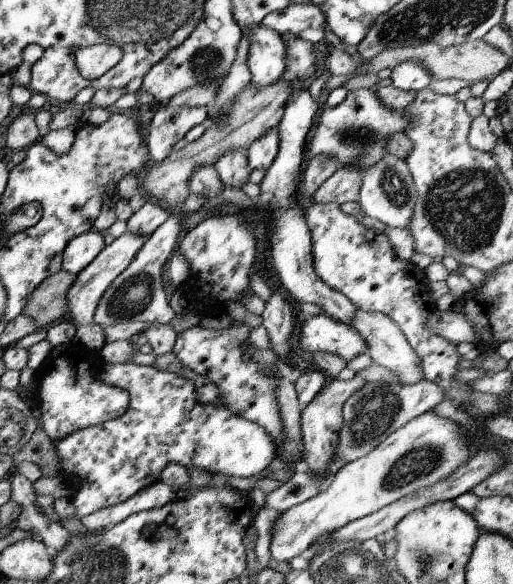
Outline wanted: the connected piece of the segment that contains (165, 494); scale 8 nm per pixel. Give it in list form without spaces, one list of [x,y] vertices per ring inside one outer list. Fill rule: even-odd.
[[[161,481],[151,485],[149,489],[143,489],[139,491],[137,495],[133,495],[131,499],[127,499],[125,503],[117,503],[117,505],[111,505],[111,507],[105,507],[105,509],[99,509],[91,515],[85,515],[85,517],[79,517],[79,515],[73,515],[73,519],[77,517],[81,521],[81,525],[85,525],[89,529],[89,533],[97,533],[97,531],[111,531],[111,527],[115,527],[117,523],[125,521],[129,515],[133,513],[139,513],[139,511],[149,511],[153,507],[163,507],[167,505],[171,499],[177,499],[175,489],[171,489],[169,485],[163,485]]]

